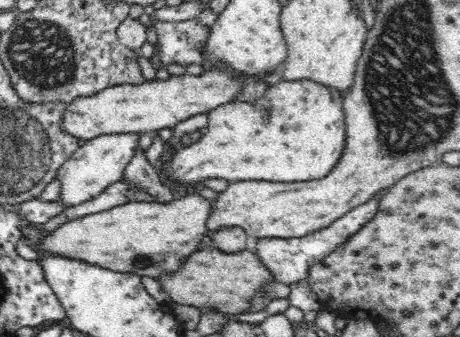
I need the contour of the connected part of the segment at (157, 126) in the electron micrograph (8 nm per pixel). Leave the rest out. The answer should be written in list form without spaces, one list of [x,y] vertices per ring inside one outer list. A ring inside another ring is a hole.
[[[206,69],[201,76],[184,74],[167,80],[151,80],[140,85],[122,84],[107,87],[90,97],[76,97],[66,103],[60,119],[61,131],[76,137],[81,143],[98,139],[102,135],[128,135],[152,133],[165,128],[174,129],[177,123],[196,113],[208,113],[224,103],[234,100],[240,91],[240,82],[228,72]]]

